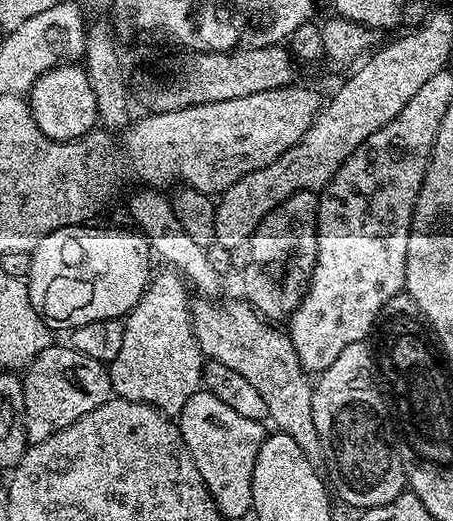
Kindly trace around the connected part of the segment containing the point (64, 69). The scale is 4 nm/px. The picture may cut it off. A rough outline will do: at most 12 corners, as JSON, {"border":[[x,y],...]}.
{"border":[[79,62],[34,81],[26,98],[54,141],[97,130],[94,89]]}

